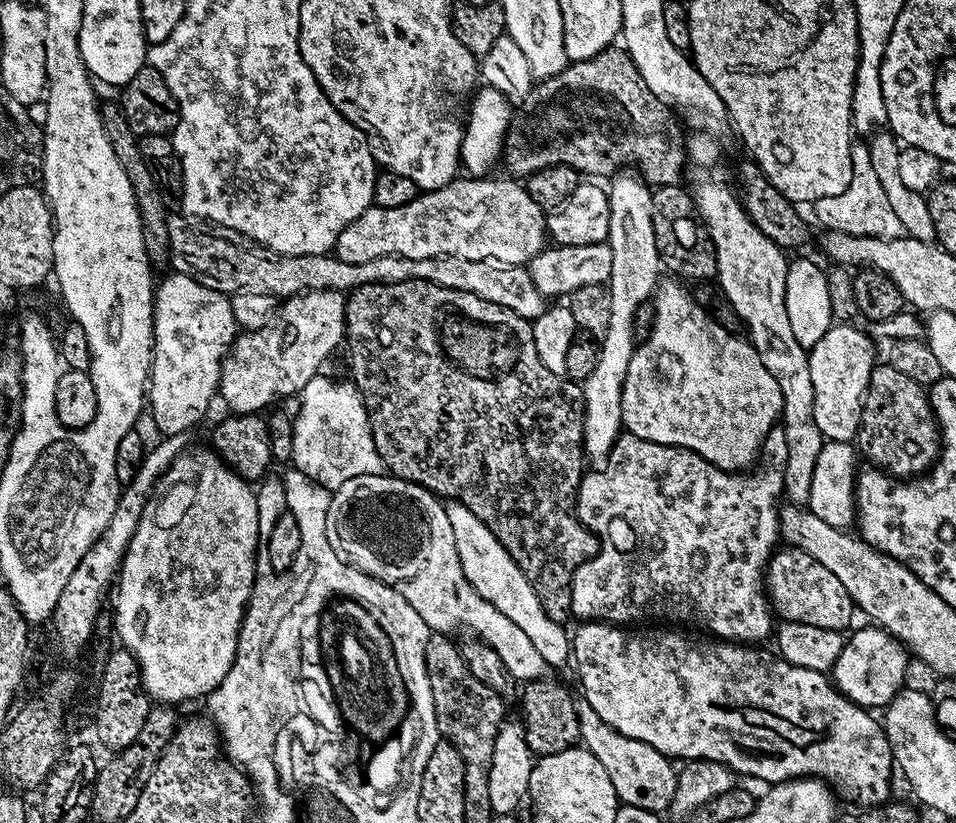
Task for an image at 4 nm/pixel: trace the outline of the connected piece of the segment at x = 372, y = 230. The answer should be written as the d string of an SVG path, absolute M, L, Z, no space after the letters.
M457 178L433 192L421 191L410 202L406 202L402 206L394 206L393 208L370 207L358 218L354 218L354 222L347 224L342 230L342 234L338 234L334 255L342 262L370 262L374 258L382 258L383 256L401 256L402 258L414 258L415 260L418 258L434 258L435 256L453 256L454 258L462 258L463 260L491 260L501 266L527 265L529 260L534 259L546 247L545 213L536 205L534 198L530 198L527 187L523 183L517 182L512 178L507 178L508 180L492 179Z

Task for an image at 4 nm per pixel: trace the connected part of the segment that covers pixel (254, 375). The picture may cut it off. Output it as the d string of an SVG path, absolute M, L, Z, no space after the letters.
M322 290L321 292L302 292L298 296L290 296L287 297L283 301L284 304L275 309L273 311L272 316L268 319L268 324L266 326L262 326L258 330L254 330L253 332L249 332L247 330L241 331L239 335L237 335L236 339L232 342L232 347L227 349L224 362L220 365L220 387L218 389L219 395L224 396L224 400L229 404L231 411L236 414L260 414L265 411L269 406L267 404L272 404L275 400L280 400L283 396L292 396L295 397L297 394L303 390L306 386L306 382L310 382L310 378L314 378L321 371L320 368L324 363L328 360L328 355L331 354L332 351L335 350L336 347L341 347L342 341L345 339L344 335L344 302L346 296L345 293L335 292L334 290Z

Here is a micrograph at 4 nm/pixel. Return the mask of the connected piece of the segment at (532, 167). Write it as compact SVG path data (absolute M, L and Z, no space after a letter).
M609 46L594 58L574 60L552 77L533 83L528 97L519 101L508 131L502 141L502 160L508 163L513 177L527 178L550 166L570 166L588 178L611 178L623 164L640 168L638 175L649 186L677 183L680 171L686 168L686 140L680 136L673 109L663 104L642 82L634 62L620 46Z

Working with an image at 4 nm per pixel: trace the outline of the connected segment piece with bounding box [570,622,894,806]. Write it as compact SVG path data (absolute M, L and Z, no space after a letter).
M584 622L579 626L581 628L576 633L574 631L571 633L570 643L572 645L571 659L574 664L576 660L576 672L580 675L580 688L584 691L583 703L589 704L594 710L594 714L598 714L598 718L602 718L602 722L606 722L614 730L626 734L626 738L648 743L664 756L675 758L680 762L696 759L713 760L724 764L741 777L753 776L756 780L769 780L769 785L772 786L791 781L793 778L815 778L821 782L827 782L834 789L837 797L845 796L846 799L853 800L856 803L853 805L856 806L883 804L891 797L888 795L892 792L891 776L892 772L894 774L894 763L891 746L888 744L881 721L877 717L875 720L872 717L875 715L869 709L853 704L852 701L837 692L825 673L794 666L790 662L781 660L779 655L773 654L771 651L769 651L770 653L763 652L760 649L763 647L749 646L744 642L712 642L716 644L696 644L692 648L691 642L682 633L675 632L675 630L680 630L672 626L636 626L631 630L607 622Z

